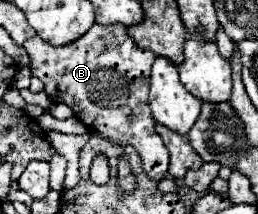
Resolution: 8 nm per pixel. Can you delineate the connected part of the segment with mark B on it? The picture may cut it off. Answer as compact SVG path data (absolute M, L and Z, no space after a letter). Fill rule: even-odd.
M95 24L79 40L55 48L45 44L39 36L29 38L23 44L31 60L31 72L45 84L45 92L53 102L71 106L75 116L95 134L101 134L113 142L131 144L141 160L143 170L153 180L161 180L168 174L169 152L155 132L155 120L149 112L149 104L141 104L141 54L153 54L141 50L121 24L101 26Z

